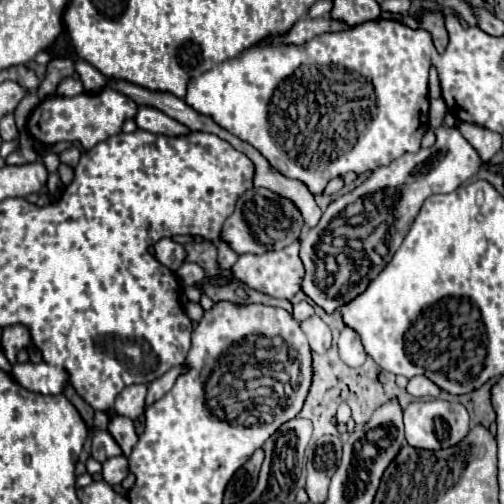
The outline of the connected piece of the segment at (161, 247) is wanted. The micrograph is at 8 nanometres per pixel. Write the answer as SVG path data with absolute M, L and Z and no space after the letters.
M162 238L160 242L156 242L154 252L156 252L158 262L164 264L166 268L170 268L172 272L176 272L184 264L184 260L186 260L184 246L174 242L172 238Z

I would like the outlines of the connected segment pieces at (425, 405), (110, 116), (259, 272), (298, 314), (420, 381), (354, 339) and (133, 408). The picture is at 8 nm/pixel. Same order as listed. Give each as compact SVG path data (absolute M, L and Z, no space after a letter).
M422 400L412 402L404 408L404 428L406 440L414 448L424 450L442 450L456 446L468 434L468 412L460 402L446 402L446 400Z
M104 88L104 92L98 94L78 94L72 98L52 96L48 100L42 100L34 110L30 120L30 134L46 146L68 140L68 142L80 142L84 150L90 150L108 136L118 134L122 122L134 118L134 114L136 114L136 104L128 96L112 88Z
M294 240L280 252L268 252L262 256L242 254L232 266L232 276L238 278L246 288L252 288L270 298L292 298L296 292L302 290L304 280L304 266L300 260L300 240Z
M304 300L304 302L298 302L298 304L294 304L294 318L298 320L298 322L302 322L302 320L306 320L306 318L310 318L312 314L314 314L314 308Z
M414 376L414 378L408 382L406 392L412 394L412 396L416 396L416 398L438 398L442 390L440 390L432 380L428 380L428 378L424 378L424 376Z
M344 328L342 330L342 334L338 338L338 350L340 350L340 358L348 366L360 366L366 360L366 356L368 356L364 352L360 336L352 328Z
M132 384L126 386L118 396L114 410L120 416L126 416L130 420L136 420L144 412L144 398L146 398L146 386L144 384Z

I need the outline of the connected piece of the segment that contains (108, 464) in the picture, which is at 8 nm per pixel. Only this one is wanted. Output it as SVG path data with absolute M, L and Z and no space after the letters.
M114 456L114 458L108 458L104 464L102 464L102 476L108 484L120 484L126 476L128 476L128 470L130 470L130 464L128 464L128 458L126 456Z

